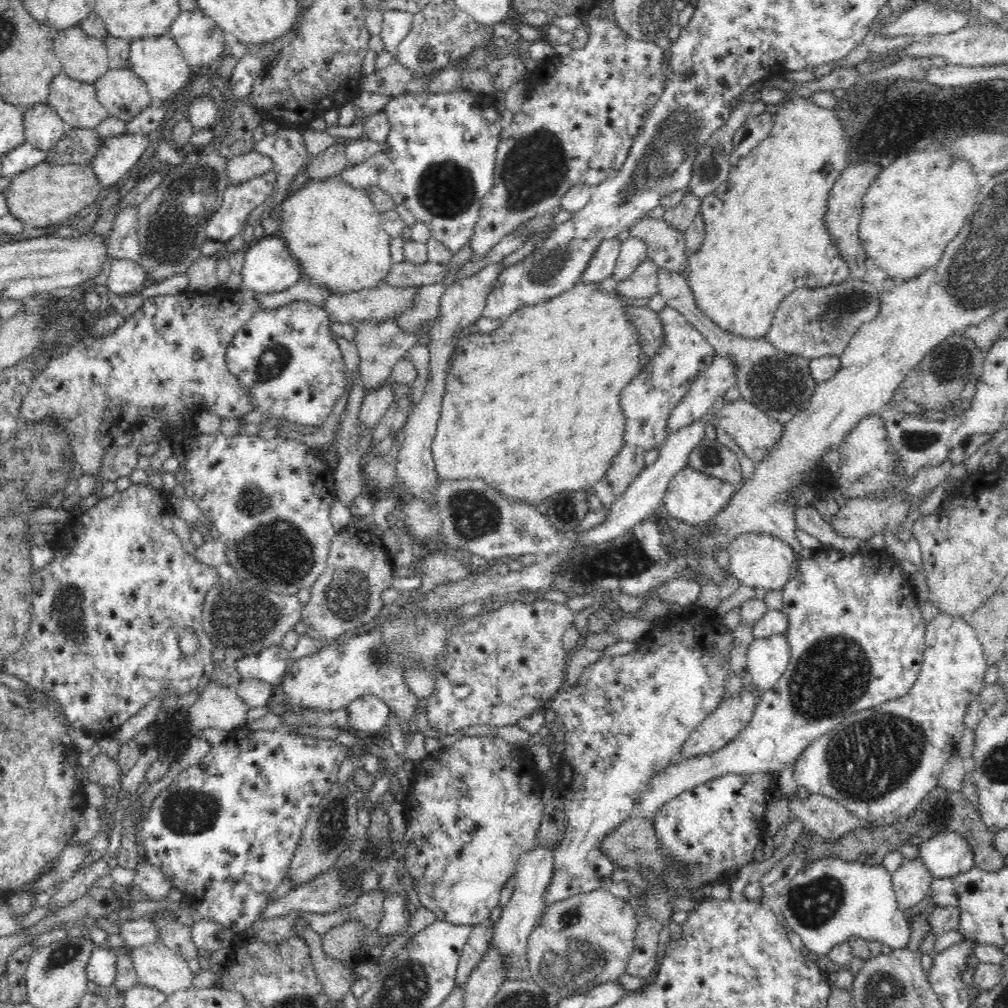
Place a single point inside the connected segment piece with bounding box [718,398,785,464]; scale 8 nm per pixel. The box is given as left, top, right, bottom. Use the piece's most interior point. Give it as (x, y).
(752, 430)

